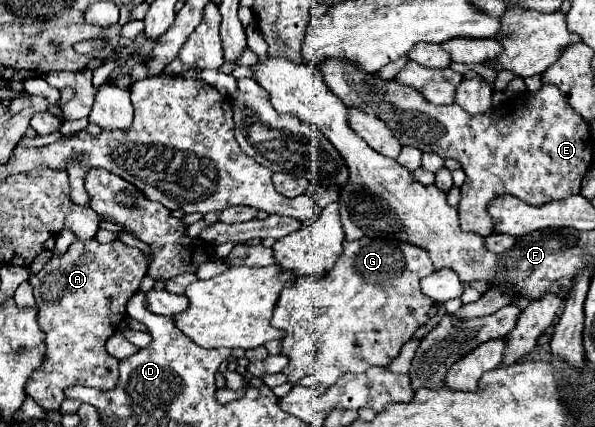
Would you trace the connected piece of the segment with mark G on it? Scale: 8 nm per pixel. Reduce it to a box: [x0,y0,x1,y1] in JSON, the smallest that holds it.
[272,237,434,387]

